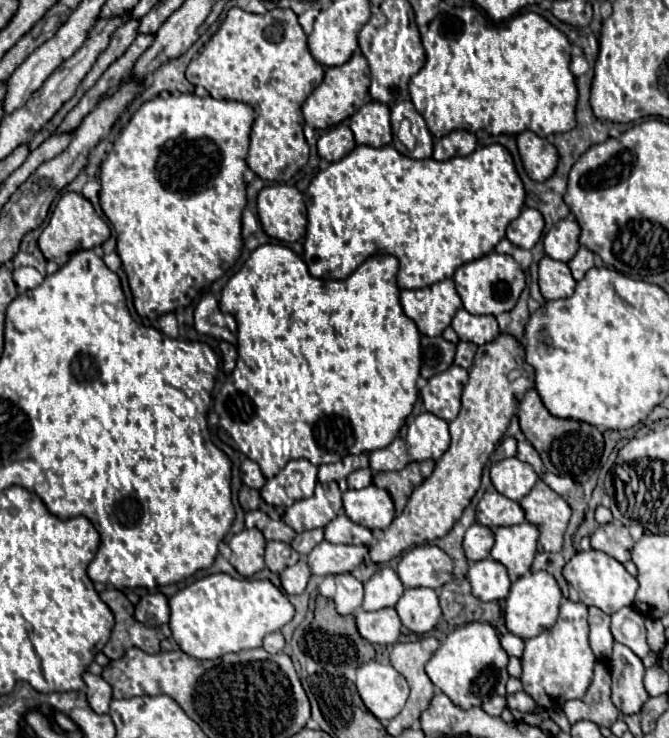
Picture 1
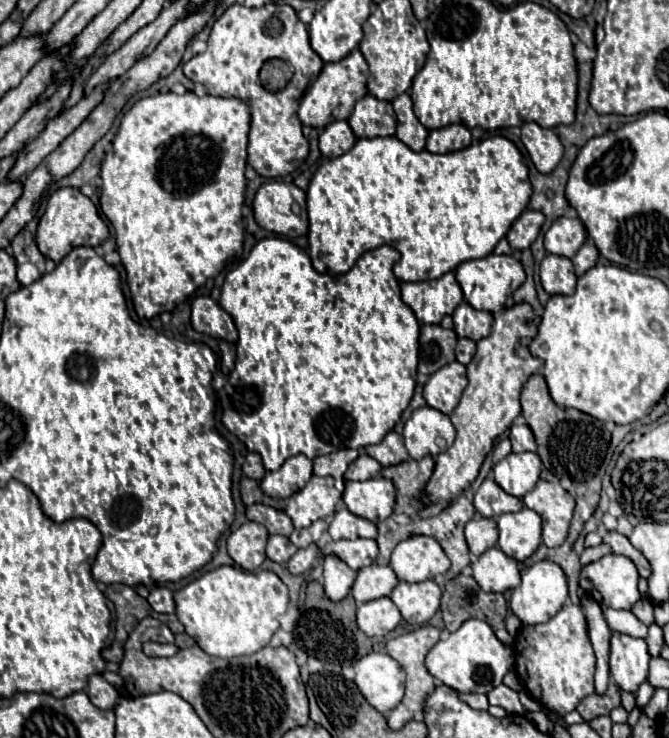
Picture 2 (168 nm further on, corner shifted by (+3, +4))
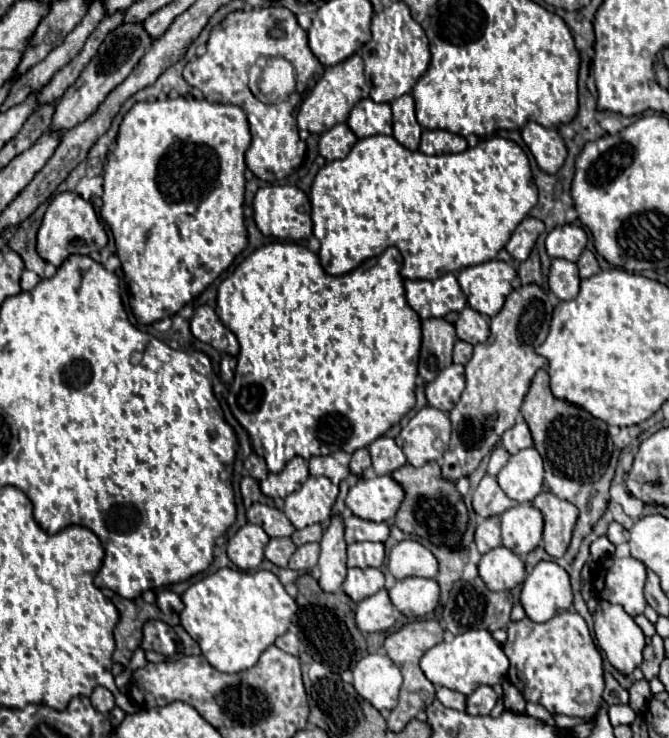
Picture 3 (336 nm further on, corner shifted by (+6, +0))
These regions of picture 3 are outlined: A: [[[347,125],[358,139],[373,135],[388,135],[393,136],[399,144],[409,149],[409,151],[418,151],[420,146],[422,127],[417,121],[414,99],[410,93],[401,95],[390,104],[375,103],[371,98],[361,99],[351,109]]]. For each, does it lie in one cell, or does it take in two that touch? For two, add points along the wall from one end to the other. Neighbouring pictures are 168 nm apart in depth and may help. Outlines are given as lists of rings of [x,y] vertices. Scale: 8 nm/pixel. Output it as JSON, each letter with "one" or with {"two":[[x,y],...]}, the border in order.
{"A":{"two":[[390,104],[391,120],[392,135]]}}

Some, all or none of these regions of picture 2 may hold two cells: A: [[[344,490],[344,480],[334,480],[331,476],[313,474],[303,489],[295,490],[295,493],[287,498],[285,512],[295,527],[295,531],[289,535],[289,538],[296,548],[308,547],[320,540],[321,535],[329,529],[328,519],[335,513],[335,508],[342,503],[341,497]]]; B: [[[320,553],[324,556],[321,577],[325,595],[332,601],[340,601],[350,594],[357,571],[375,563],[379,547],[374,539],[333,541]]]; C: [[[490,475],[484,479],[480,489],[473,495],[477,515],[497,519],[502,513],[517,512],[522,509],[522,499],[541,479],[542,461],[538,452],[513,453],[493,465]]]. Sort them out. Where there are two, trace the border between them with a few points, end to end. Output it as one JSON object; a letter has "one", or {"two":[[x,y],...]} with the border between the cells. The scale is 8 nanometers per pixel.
{"A":{"two":[[327,520],[320,518],[304,528],[295,529]]},"B":{"two":[[324,556],[336,555],[356,572]]},"C":{"two":[[490,474],[507,492],[521,500]]}}

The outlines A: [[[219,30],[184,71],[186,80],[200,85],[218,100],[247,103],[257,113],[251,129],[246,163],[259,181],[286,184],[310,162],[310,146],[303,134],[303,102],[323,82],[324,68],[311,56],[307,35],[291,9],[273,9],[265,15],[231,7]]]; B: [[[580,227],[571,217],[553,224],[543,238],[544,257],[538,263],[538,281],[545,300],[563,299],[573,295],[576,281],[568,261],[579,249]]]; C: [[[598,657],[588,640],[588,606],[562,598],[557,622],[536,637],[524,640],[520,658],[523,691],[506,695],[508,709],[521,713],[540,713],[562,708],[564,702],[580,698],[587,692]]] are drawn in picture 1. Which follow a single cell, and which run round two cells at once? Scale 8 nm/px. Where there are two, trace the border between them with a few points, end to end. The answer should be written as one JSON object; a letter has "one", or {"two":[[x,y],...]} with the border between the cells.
{"A":"one","B":{"two":[[545,254],[556,260],[567,263]]},"C":{"two":[[523,691],[533,699],[542,709]]}}

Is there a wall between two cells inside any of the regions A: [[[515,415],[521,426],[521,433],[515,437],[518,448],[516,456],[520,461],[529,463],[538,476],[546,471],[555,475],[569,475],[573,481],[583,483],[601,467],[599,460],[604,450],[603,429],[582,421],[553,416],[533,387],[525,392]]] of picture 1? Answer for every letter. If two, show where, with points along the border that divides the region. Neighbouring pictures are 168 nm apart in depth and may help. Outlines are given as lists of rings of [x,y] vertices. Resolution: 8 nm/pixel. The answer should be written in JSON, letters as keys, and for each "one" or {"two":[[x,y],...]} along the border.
{"A":{"two":[[521,433],[538,454],[545,470]]}}

